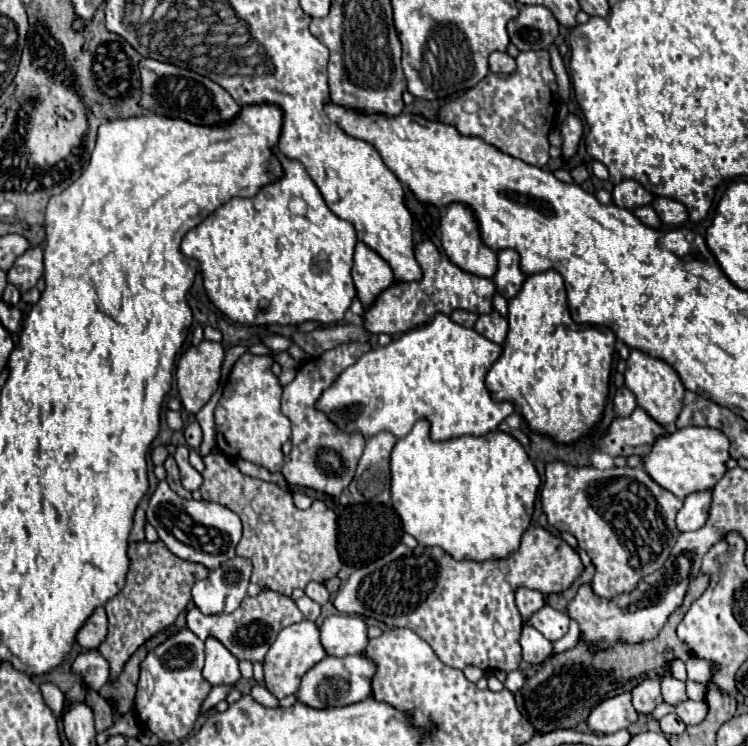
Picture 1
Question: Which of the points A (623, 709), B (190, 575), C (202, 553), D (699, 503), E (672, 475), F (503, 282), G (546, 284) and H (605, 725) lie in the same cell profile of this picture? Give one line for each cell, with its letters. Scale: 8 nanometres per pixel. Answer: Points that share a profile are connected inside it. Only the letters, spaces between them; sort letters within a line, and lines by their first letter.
A H
B
C
D
E
F
G

